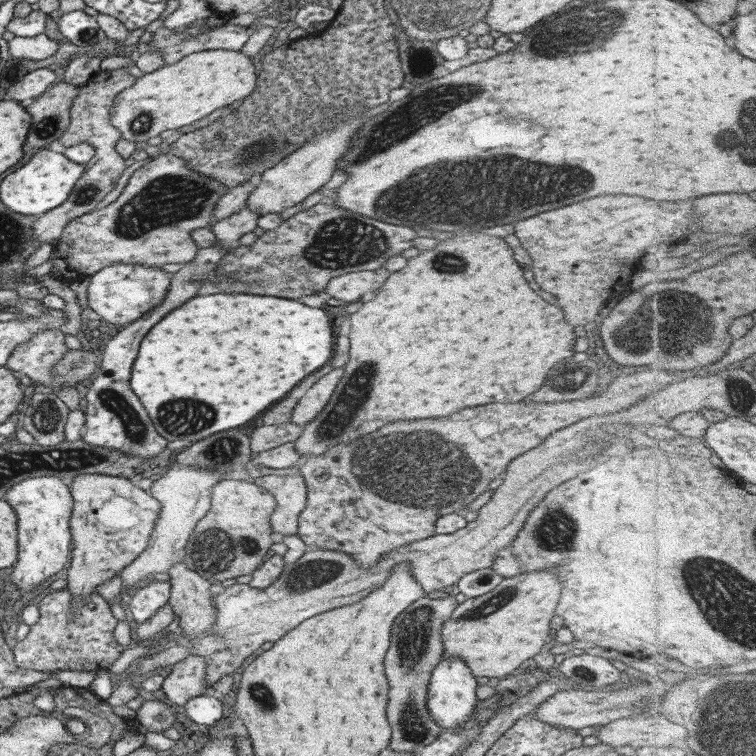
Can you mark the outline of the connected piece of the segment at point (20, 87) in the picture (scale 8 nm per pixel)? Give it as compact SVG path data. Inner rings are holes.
M52 68L31 70L27 74L19 75L17 83L9 84L11 88L7 90L5 98L19 102L25 98L38 97L45 88L51 87L55 78L57 76L55 76Z

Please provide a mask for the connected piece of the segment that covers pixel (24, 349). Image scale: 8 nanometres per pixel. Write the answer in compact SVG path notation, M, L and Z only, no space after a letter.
M47 331L17 343L5 366L16 375L24 375L33 383L49 387L51 370L67 354L67 350L63 334Z

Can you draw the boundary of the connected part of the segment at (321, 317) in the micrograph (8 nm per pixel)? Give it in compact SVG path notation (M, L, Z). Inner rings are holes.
M195 296L171 310L145 334L131 368L129 384L161 438L169 441L187 436L187 442L191 443L249 422L259 412L279 402L299 380L321 368L331 358L331 352L333 336L329 318L319 308L273 296ZM199 410L207 412L207 424L201 420Z

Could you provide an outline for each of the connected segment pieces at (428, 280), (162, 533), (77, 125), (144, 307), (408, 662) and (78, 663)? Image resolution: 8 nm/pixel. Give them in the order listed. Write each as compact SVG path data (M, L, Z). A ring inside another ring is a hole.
M463 232L451 234L451 236L438 236L437 246L429 250L419 250L414 257L407 258L406 265L400 270L389 273L384 283L379 286L372 297L363 299L363 304L355 313L351 313L351 328L349 328L349 362L345 364L345 372L339 378L339 384L335 392L329 397L327 404L302 427L300 436L292 442L295 453L306 457L322 456L328 449L337 444L351 443L367 434L376 432L379 428L395 422L395 420L419 420L419 418L441 418L449 416L453 412L459 412L461 408L479 406L489 403L516 403L526 400L531 393L540 388L545 378L552 373L553 366L558 365L567 357L573 356L573 348L578 345L573 327L564 318L564 310L554 304L543 302L523 280L521 270L517 262L513 260L513 254L509 246L497 238L497 236L485 236L485 234L471 234Z
M165 468L165 472L153 481L148 494L159 502L159 516L155 520L155 526L149 534L147 546L142 554L135 558L128 566L121 570L121 590L127 594L131 590L135 590L137 586L142 586L144 583L151 581L153 575L157 573L167 573L173 564L182 561L183 548L191 536L191 531L197 520L207 512L209 508L209 494L211 486L221 480L219 476L205 472L205 470L195 470L195 468ZM197 498L197 504L195 504Z
M121 67L111 71L98 70L86 82L85 86L77 87L77 95L73 97L71 108L69 109L69 123L67 123L63 133L59 135L58 140L65 147L79 144L79 142L87 142L89 146L93 146L94 154L84 164L83 172L73 185L66 200L59 206L43 213L41 217L37 217L31 225L33 238L37 242L43 244L57 239L69 220L93 210L93 207L97 206L97 202L113 188L125 166L123 158L114 149L115 142L120 138L120 132L115 126L111 126L111 122L109 122L110 108L115 102L117 94L135 82L136 79Z
M141 264L105 266L89 277L86 292L87 308L98 314L101 322L109 322L121 328L137 320L141 314L147 313L147 310L161 304L169 282L168 273L157 266L141 266Z
M453 595L443 599L431 599L426 596L418 598L405 610L402 610L393 621L390 628L390 644L383 658L385 666L385 678L389 682L389 704L387 704L387 723L391 729L391 738L388 747L395 752L416 752L422 749L429 742L435 740L440 733L440 728L429 718L426 710L427 685L433 667L439 662L443 652L440 632L445 622L451 616L457 602Z
M53 591L36 599L38 620L29 625L23 640L12 648L15 666L20 669L39 671L107 669L125 649L113 637L116 619L109 606L97 594L87 596L87 602L81 608L71 606L71 592Z

